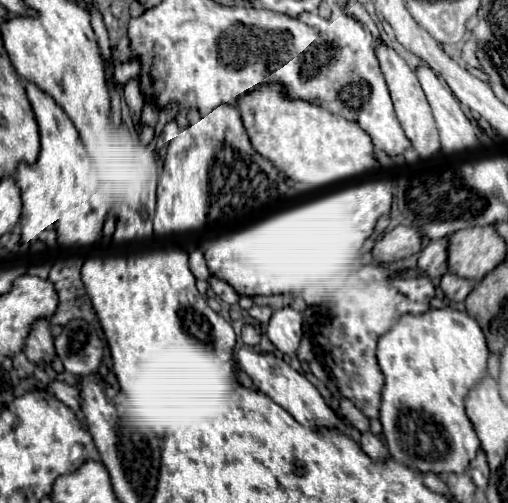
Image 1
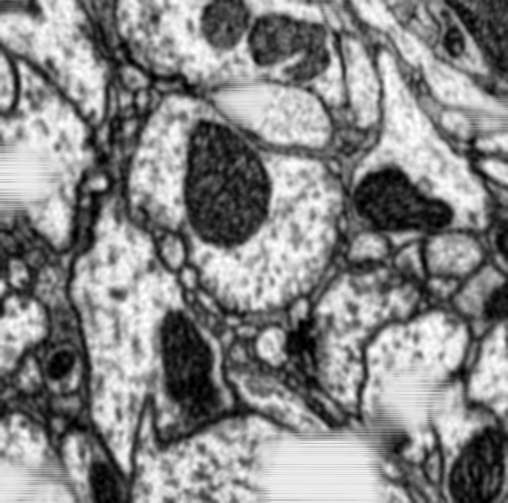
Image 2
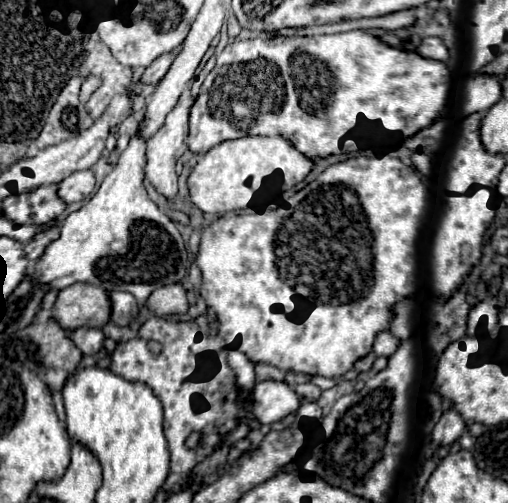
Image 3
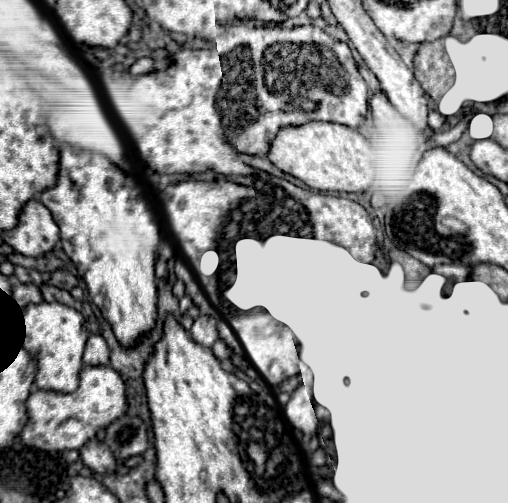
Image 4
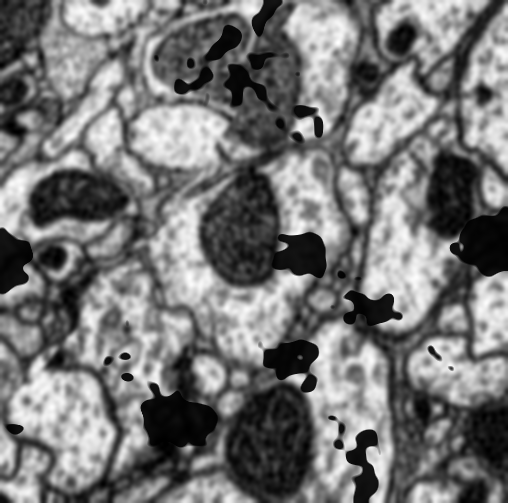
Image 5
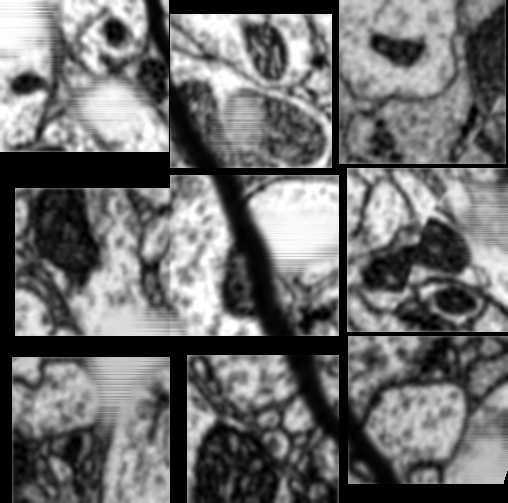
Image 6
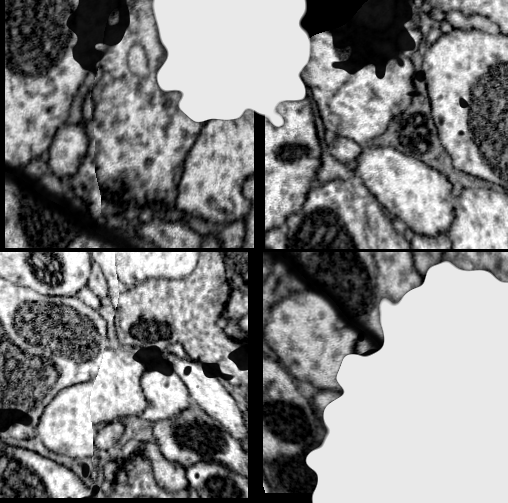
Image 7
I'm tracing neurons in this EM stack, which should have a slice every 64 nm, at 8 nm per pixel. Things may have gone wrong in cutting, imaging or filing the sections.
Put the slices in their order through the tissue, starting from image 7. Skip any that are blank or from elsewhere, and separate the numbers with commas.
7, 6, 5, 4, 3, 2, 1

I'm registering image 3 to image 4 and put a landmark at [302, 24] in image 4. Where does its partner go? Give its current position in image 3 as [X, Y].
[241, 42]

